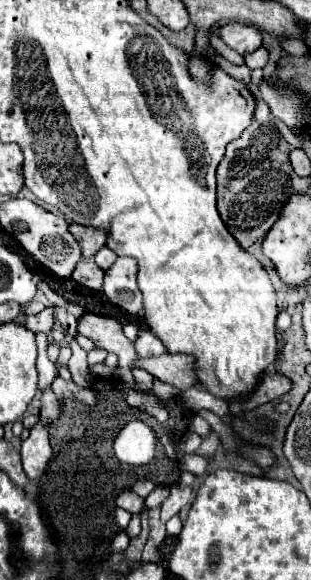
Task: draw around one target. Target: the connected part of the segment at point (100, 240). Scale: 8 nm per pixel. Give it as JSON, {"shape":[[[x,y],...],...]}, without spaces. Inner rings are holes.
{"shape":[[[71,224],[69,232],[79,242],[83,258],[95,256],[105,246],[105,240],[107,240],[107,232],[99,230],[99,228],[87,228],[87,226],[79,226],[79,224]]]}

